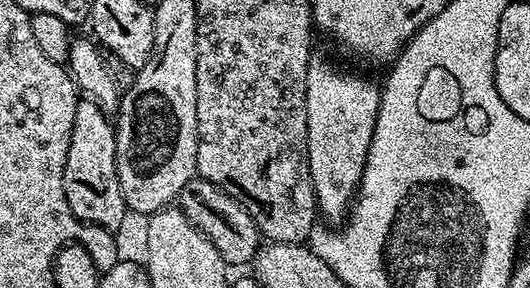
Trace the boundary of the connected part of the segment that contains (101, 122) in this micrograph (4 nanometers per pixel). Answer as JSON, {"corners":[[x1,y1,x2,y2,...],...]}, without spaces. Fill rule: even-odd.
{"corners":[[92,99,78,100,75,123,71,127,71,143,67,147,67,163,63,171,63,191,71,211,79,220,110,231,117,231,127,216,115,167,116,142,117,130,110,114,100,109]]}

